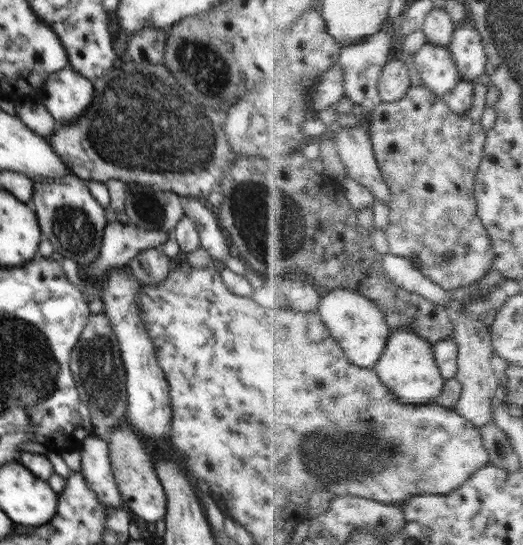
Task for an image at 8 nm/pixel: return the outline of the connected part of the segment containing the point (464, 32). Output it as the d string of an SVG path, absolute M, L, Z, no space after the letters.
M472 23L457 29L449 48L459 63L464 80L476 81L482 74L488 73L487 48L482 33Z

